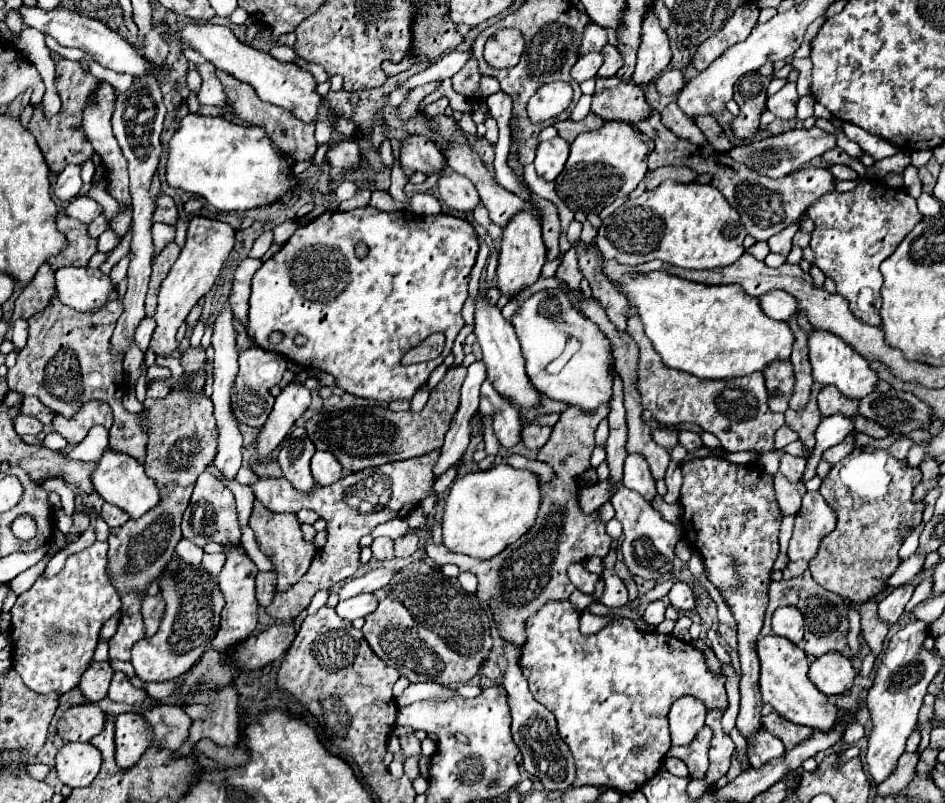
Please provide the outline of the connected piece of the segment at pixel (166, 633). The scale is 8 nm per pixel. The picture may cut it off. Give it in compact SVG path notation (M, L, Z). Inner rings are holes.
M175 557L161 577L161 595L167 603L165 617L155 637L137 641L131 651L131 665L141 681L169 681L193 667L193 663L209 647L211 637L219 629L219 613L223 609L223 593L217 581L201 567Z

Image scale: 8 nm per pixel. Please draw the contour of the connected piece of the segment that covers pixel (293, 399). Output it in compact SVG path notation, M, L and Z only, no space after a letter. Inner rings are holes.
M289 383L281 393L275 397L273 411L257 437L257 451L259 461L267 459L269 453L285 439L293 423L307 411L311 403L311 393L303 385Z

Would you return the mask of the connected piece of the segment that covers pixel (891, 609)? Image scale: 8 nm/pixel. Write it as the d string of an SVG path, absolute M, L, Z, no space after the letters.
M905 583L905 585L893 589L893 591L891 591L887 597L883 597L883 601L879 603L879 617L881 617L883 621L887 621L889 625L897 623L897 619L901 617L901 613L903 613L903 609L905 609L907 601L911 599L913 591L915 591L915 583Z

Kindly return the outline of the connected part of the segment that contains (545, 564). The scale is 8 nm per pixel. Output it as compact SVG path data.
M601 405L595 413L583 413L579 407L569 407L561 413L549 441L537 453L537 461L547 463L553 469L555 479L551 483L541 483L541 505L535 525L515 541L515 545L509 545L499 553L499 557L493 557L491 561L475 561L473 557L447 553L447 549L435 545L431 537L425 541L425 553L437 565L455 563L461 571L477 575L477 597L491 603L499 633L511 643L523 643L523 625L531 613L537 613L539 607L551 599L569 599L571 581L567 567L571 563L583 563L591 555L607 555L609 551L611 537L599 517L601 511L597 509L585 515L579 505L579 477L591 467L589 459L595 447L595 429L607 413L609 405Z

